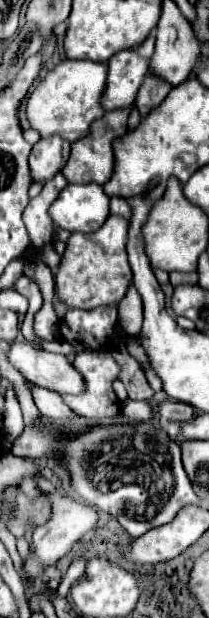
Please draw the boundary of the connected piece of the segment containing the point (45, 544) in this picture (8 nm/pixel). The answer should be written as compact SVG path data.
M36 476L34 482L38 484L38 488L42 490L42 494L50 500L50 506L52 506L52 514L48 518L46 524L38 526L34 530L34 536L32 536L32 550L30 550L30 556L28 560L24 562L24 568L28 572L30 578L36 578L44 568L48 568L50 564L54 564L56 560L60 560L62 556L68 554L68 550L72 548L74 542L78 542L88 530L96 528L98 524L98 512L88 506L88 504L80 504L68 496L60 496L58 490L52 488L52 482L50 480L44 480L44 476Z

